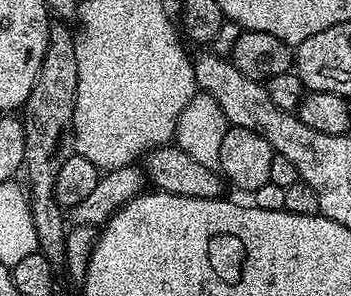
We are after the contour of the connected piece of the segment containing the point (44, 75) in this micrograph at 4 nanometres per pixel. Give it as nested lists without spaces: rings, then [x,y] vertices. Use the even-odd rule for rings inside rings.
[[[54,21],[49,28],[49,43],[39,68],[39,76],[31,88],[23,107],[25,124],[25,164],[24,173],[29,173],[31,205],[39,253],[53,265],[54,271],[61,272],[67,267],[67,220],[62,207],[55,204],[56,177],[64,165],[70,165],[74,157],[73,113],[79,68],[75,48],[77,43],[73,32],[69,32],[64,21]],[[33,189],[33,194],[32,190]],[[62,213],[62,214],[61,214]]]

